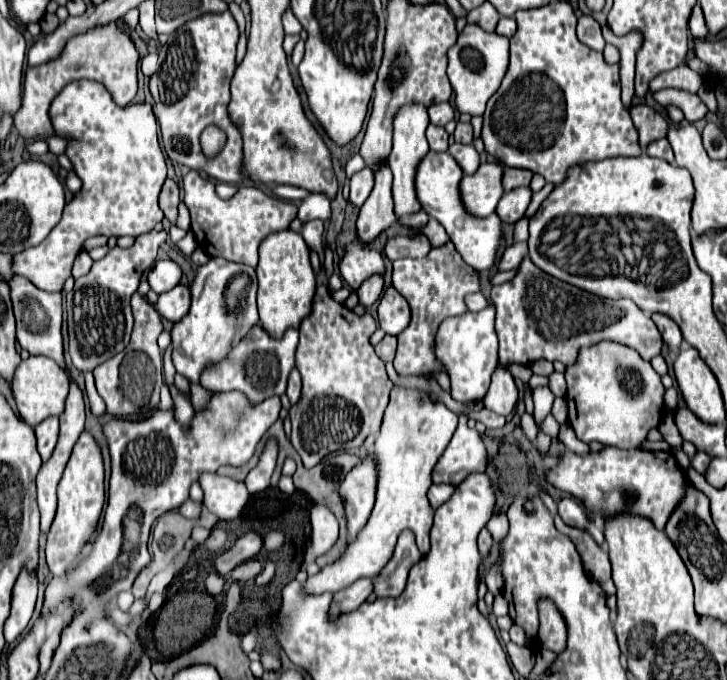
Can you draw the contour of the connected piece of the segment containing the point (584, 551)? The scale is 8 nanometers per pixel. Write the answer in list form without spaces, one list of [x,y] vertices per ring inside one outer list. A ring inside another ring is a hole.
[[[555,515],[555,527],[557,527],[557,531],[565,533],[575,543],[587,573],[591,573],[591,577],[601,585],[601,589],[607,595],[615,595],[615,585],[611,581],[611,565],[609,565],[607,553],[589,537],[589,533],[587,533],[587,537],[575,537],[575,529],[567,527],[559,515]]]

